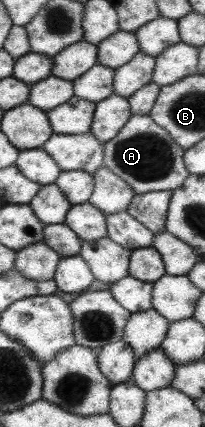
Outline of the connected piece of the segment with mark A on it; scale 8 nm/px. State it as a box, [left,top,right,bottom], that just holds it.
[103,114,189,194]

